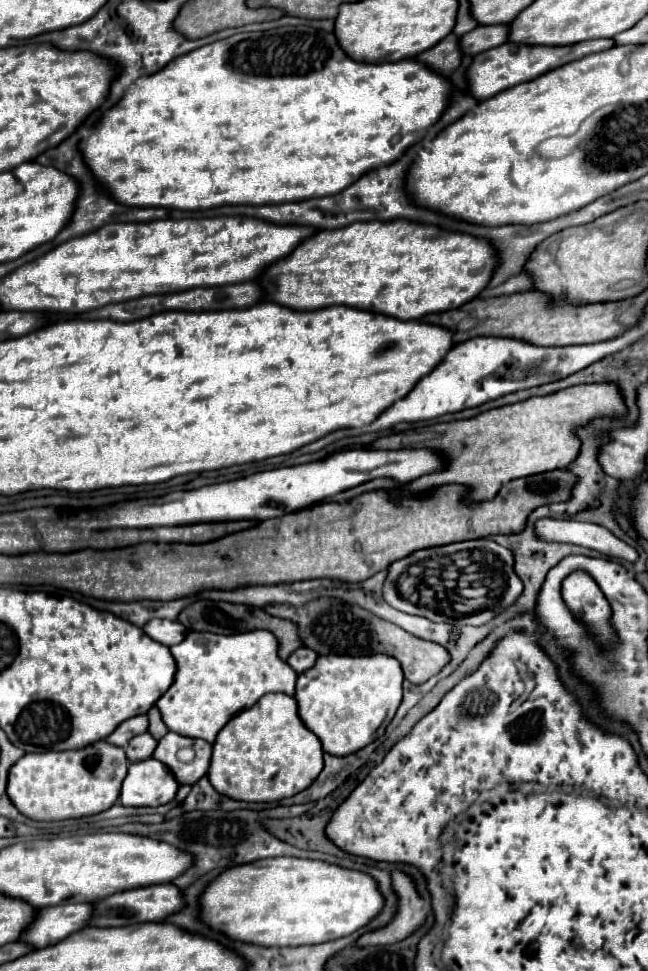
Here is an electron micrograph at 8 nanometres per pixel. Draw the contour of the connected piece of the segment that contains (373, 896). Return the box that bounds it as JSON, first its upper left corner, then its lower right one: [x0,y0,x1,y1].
[201,858,385,946]

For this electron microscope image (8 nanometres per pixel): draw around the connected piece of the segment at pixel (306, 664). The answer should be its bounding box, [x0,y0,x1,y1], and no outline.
[289,648,317,674]

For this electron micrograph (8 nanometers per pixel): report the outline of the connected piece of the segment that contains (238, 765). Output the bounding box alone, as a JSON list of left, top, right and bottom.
[209,694,321,802]

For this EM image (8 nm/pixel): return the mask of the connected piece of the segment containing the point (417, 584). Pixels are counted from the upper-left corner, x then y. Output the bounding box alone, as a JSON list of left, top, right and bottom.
[383,540,523,626]

